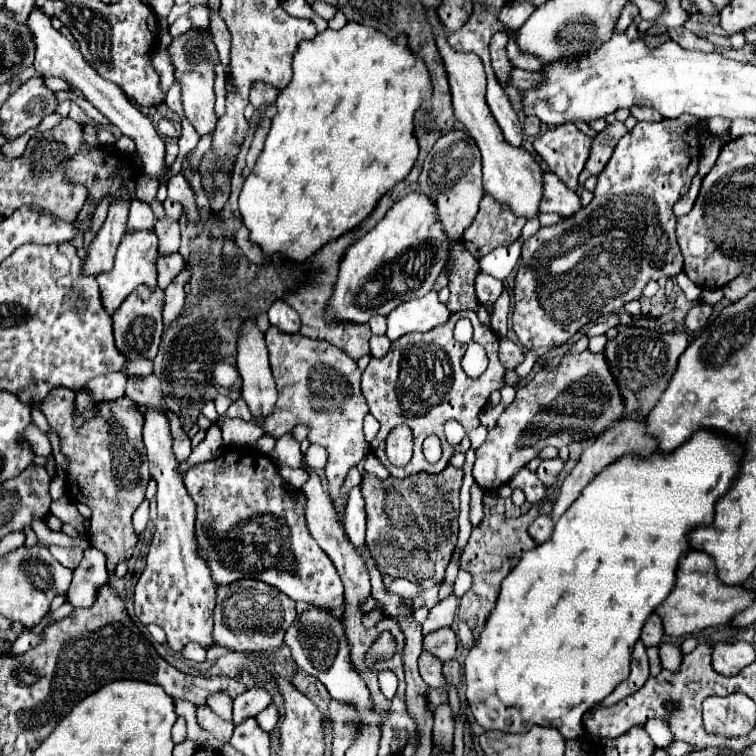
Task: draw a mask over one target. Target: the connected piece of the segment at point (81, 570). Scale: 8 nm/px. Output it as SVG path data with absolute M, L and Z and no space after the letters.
M87 548L81 564L73 572L73 582L67 590L67 602L73 608L91 608L99 594L99 588L105 584L105 556L97 548Z

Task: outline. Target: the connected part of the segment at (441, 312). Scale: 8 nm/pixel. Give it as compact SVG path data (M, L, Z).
M431 290L429 294L399 304L399 308L387 314L387 338L395 342L403 334L409 332L427 332L439 324L445 324L449 318L449 310L445 304L439 302L437 292Z

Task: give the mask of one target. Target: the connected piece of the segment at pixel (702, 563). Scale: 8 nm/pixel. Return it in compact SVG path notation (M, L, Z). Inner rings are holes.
M687 552L679 558L675 586L671 594L655 608L655 614L663 622L663 630L669 636L687 636L691 632L727 624L733 612L741 612L747 604L755 600L755 592L747 592L741 586L723 586L721 580L715 576L713 560L703 552Z

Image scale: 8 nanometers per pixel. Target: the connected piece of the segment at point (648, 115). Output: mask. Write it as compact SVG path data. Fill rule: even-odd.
M633 108L631 116L635 116L637 120L651 120L651 122L663 120L663 116L659 116L659 112L655 112L651 108Z

